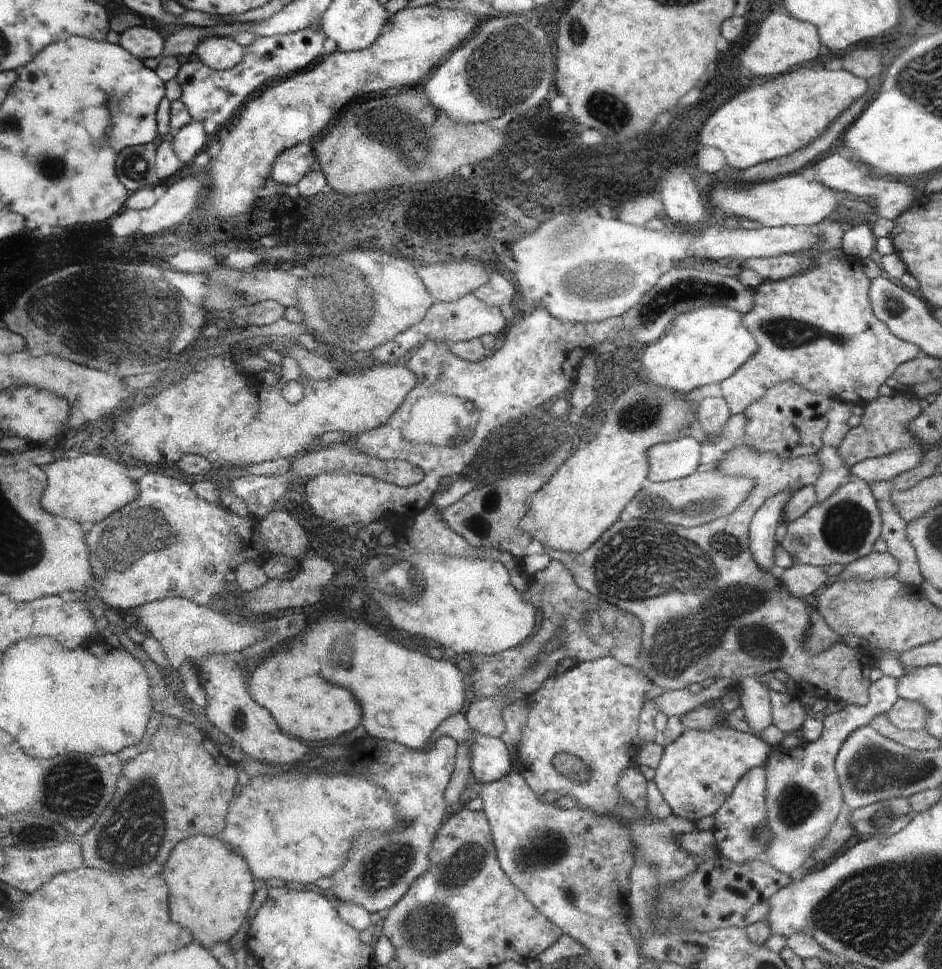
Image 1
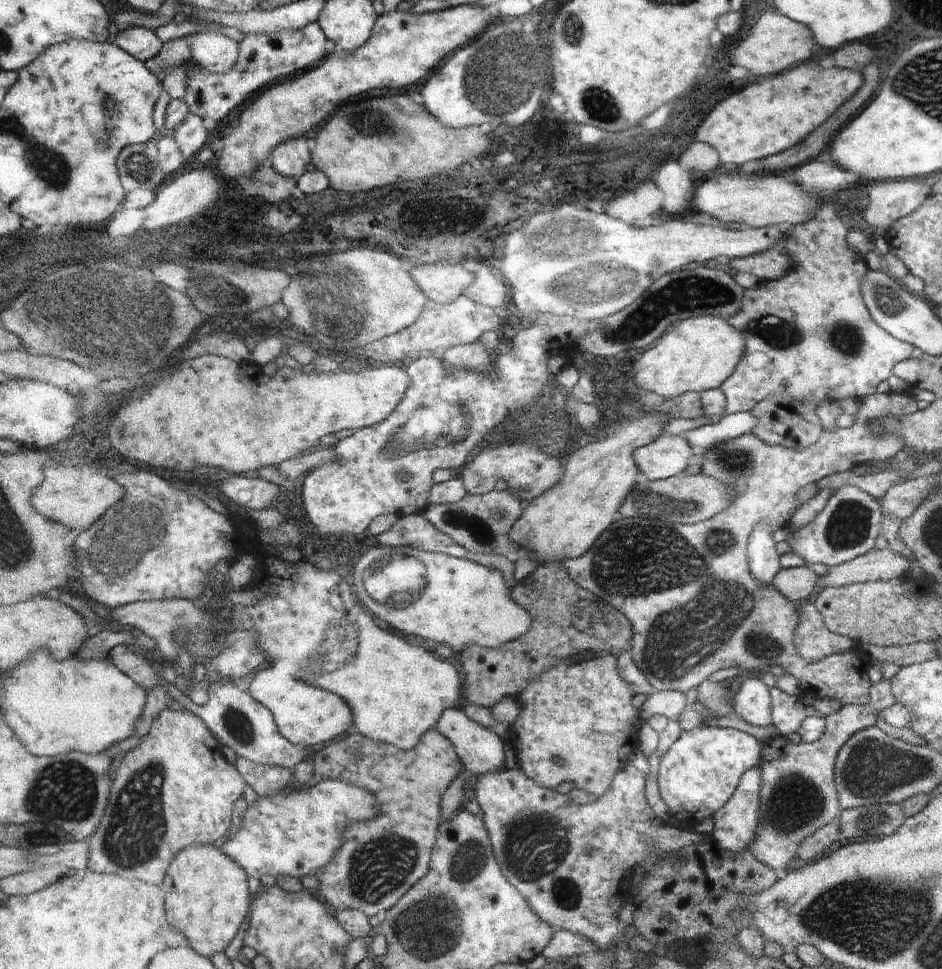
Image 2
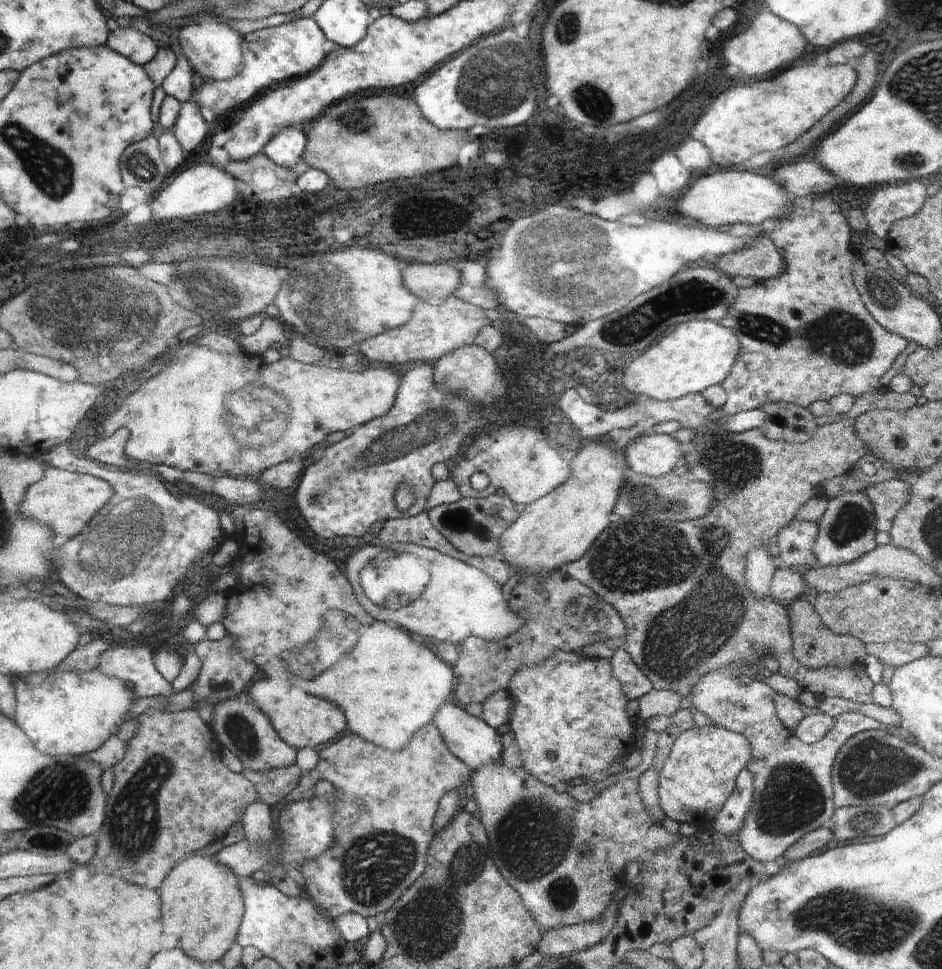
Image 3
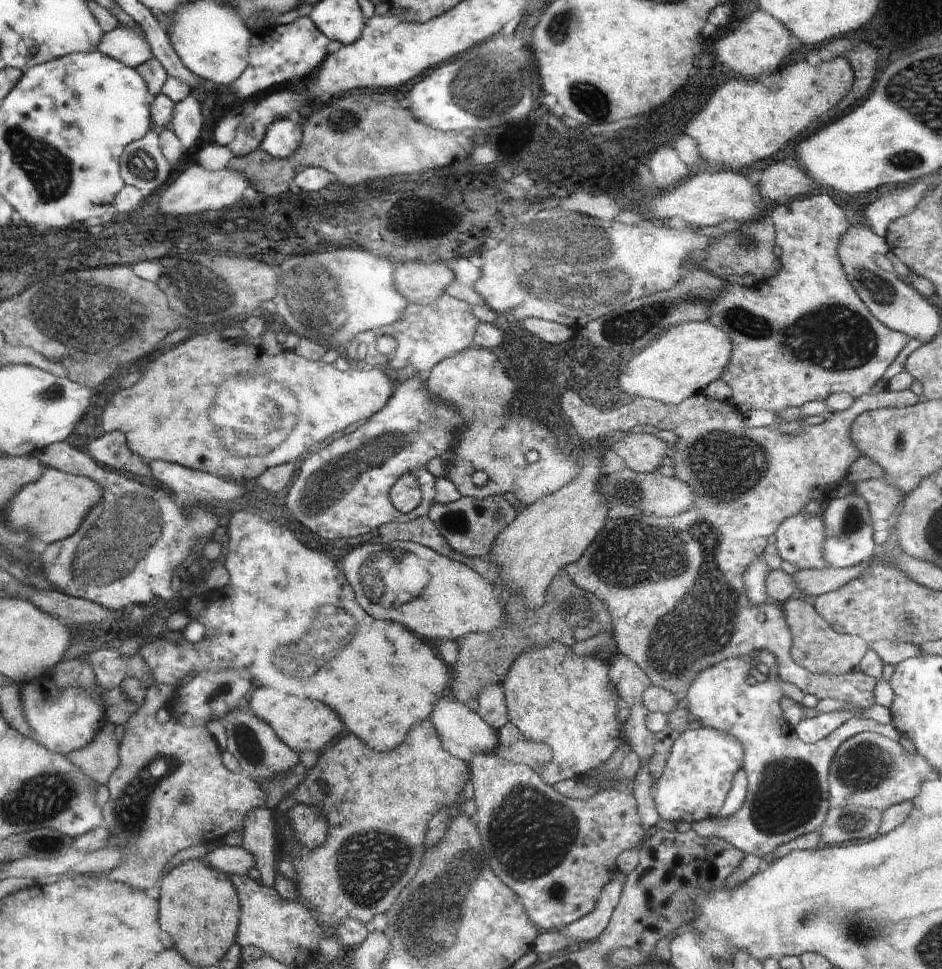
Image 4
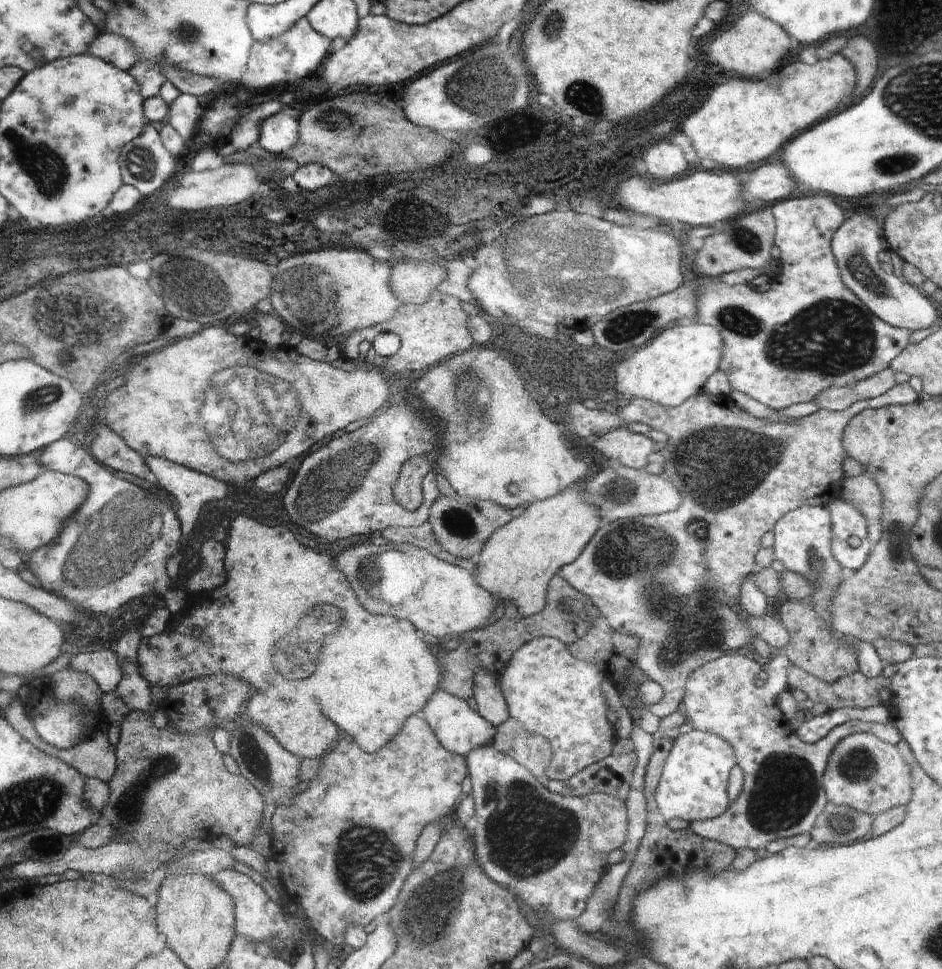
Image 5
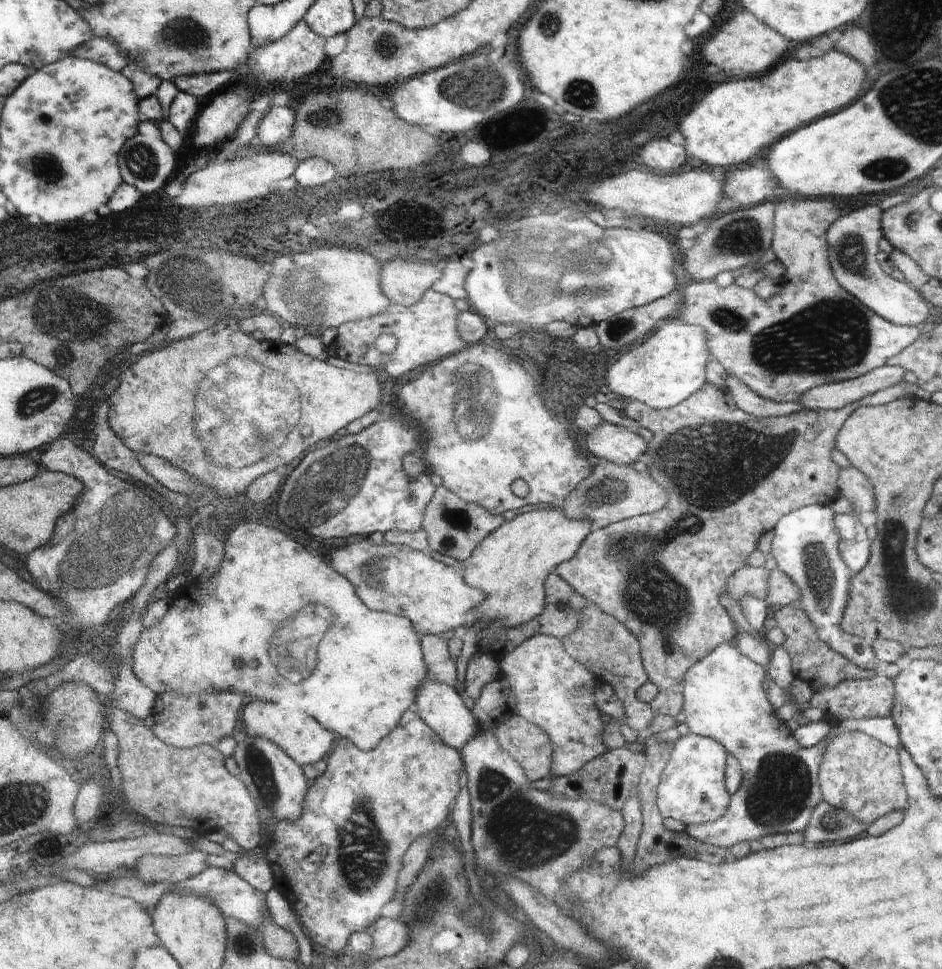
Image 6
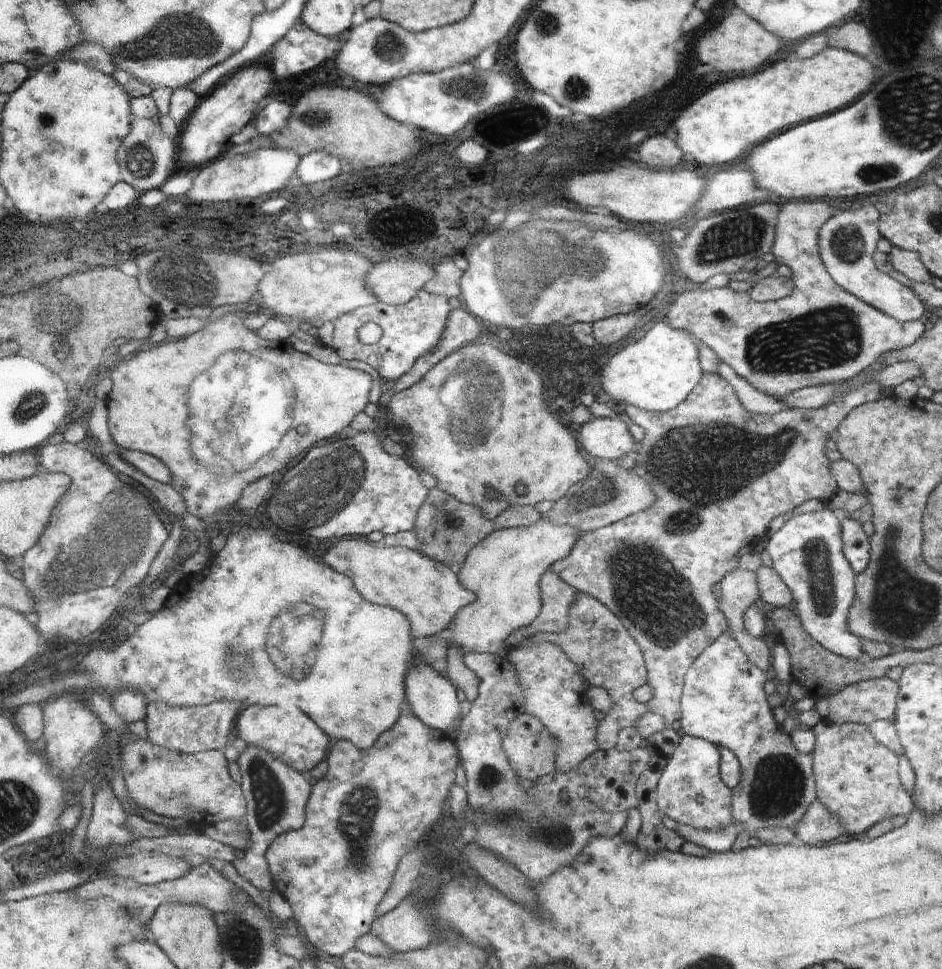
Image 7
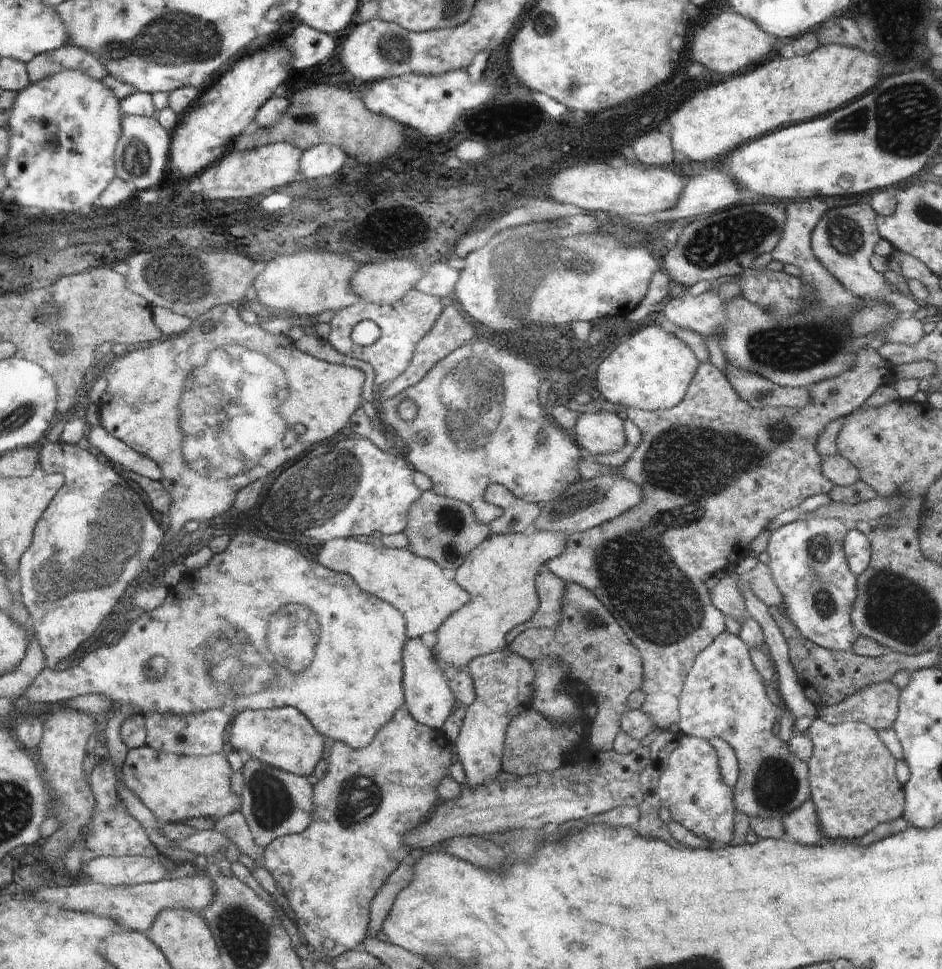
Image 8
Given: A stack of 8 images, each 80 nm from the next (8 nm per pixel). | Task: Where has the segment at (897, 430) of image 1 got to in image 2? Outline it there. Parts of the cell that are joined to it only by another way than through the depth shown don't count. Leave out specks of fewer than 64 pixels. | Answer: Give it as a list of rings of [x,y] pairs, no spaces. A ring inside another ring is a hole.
[[[894,391],[868,395],[859,402],[860,410],[854,415],[852,426],[823,429],[820,438],[803,449],[771,445],[752,432],[718,442],[703,452],[698,474],[731,486],[733,497],[728,507],[711,516],[710,520],[686,526],[658,524],[646,520],[642,522],[642,518],[622,518],[614,526],[610,525],[588,552],[578,558],[561,559],[561,565],[576,585],[586,587],[592,594],[606,599],[610,606],[617,607],[622,614],[628,616],[634,630],[632,646],[628,652],[654,691],[678,691],[686,694],[690,688],[697,688],[711,674],[722,668],[742,668],[744,672],[759,676],[769,671],[771,666],[778,665],[784,668],[784,672],[796,678],[801,690],[816,690],[844,705],[866,706],[872,684],[856,653],[848,651],[831,654],[815,663],[798,654],[794,638],[800,626],[799,604],[790,602],[774,585],[767,585],[754,578],[754,574],[750,572],[748,544],[760,521],[771,527],[772,534],[789,524],[797,509],[796,493],[809,482],[817,483],[832,473],[851,471],[852,466],[868,463],[868,460],[876,464],[905,453],[907,450],[904,448],[904,439],[897,435],[878,435],[872,430],[872,424],[880,417],[903,417],[912,414],[918,410],[916,402],[912,396]]]

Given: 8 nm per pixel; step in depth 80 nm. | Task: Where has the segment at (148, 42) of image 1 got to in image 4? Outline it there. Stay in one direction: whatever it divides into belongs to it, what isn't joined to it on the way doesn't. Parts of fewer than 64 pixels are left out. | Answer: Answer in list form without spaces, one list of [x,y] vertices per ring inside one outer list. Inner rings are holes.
[[[116,27],[102,39],[99,50],[137,69],[152,55],[152,46],[145,36],[128,27]]]

